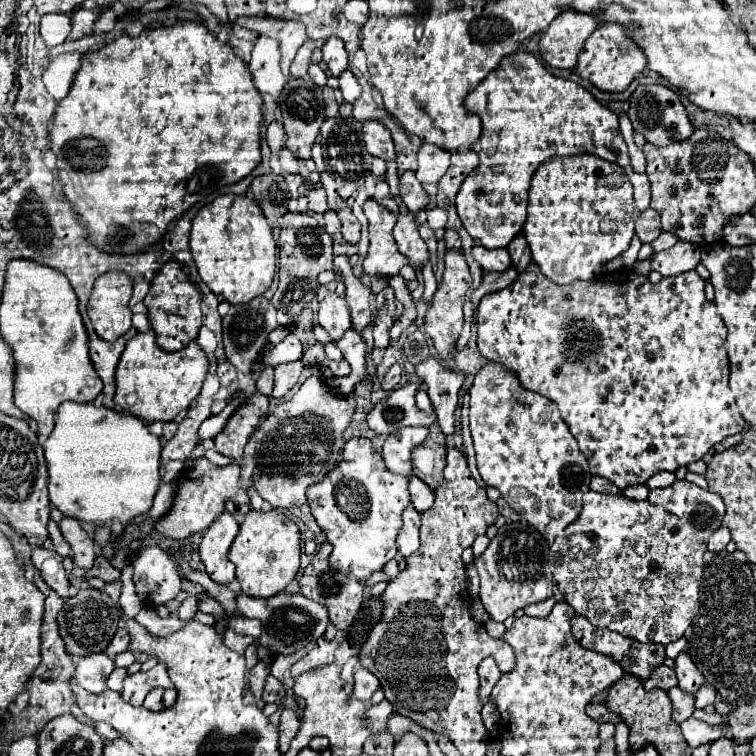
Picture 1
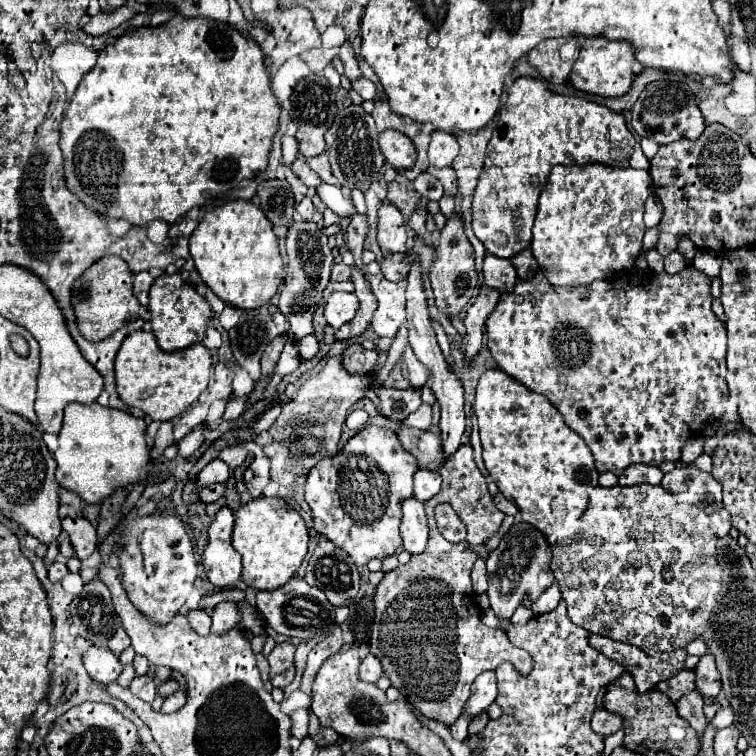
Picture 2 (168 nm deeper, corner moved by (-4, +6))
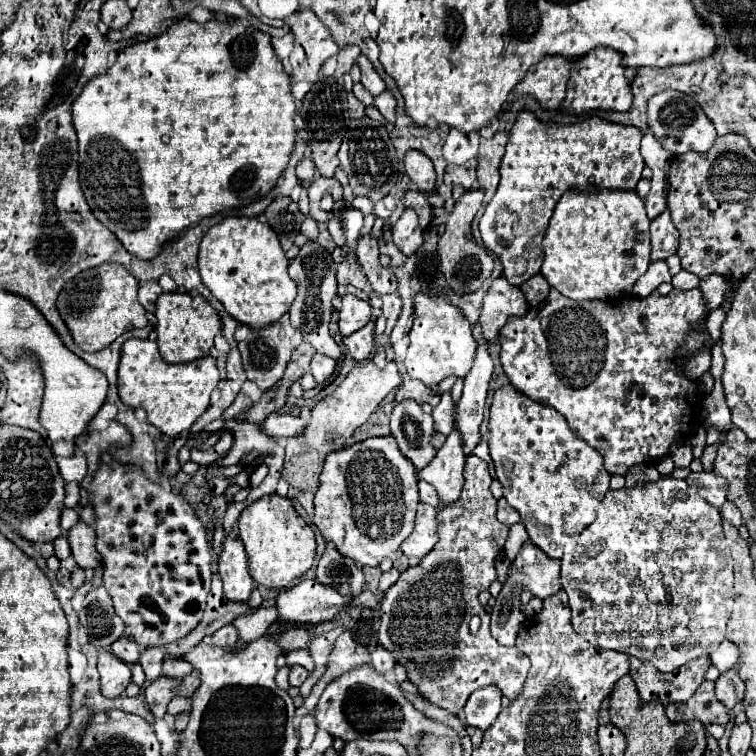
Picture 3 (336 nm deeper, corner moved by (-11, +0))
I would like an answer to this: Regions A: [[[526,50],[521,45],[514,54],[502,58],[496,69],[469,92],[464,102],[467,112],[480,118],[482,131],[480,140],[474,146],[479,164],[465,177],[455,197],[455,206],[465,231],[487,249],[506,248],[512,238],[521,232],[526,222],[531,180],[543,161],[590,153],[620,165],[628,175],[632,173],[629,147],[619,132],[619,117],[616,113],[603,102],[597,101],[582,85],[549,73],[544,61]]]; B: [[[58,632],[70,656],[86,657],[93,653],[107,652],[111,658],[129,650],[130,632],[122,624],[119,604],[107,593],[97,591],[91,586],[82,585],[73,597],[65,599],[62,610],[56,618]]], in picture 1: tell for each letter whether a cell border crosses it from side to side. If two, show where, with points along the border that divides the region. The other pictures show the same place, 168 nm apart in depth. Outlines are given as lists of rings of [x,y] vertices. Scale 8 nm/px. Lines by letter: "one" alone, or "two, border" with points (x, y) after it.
A: one
B: two, border (122, 624), (115, 631), (107, 644), (106, 650)

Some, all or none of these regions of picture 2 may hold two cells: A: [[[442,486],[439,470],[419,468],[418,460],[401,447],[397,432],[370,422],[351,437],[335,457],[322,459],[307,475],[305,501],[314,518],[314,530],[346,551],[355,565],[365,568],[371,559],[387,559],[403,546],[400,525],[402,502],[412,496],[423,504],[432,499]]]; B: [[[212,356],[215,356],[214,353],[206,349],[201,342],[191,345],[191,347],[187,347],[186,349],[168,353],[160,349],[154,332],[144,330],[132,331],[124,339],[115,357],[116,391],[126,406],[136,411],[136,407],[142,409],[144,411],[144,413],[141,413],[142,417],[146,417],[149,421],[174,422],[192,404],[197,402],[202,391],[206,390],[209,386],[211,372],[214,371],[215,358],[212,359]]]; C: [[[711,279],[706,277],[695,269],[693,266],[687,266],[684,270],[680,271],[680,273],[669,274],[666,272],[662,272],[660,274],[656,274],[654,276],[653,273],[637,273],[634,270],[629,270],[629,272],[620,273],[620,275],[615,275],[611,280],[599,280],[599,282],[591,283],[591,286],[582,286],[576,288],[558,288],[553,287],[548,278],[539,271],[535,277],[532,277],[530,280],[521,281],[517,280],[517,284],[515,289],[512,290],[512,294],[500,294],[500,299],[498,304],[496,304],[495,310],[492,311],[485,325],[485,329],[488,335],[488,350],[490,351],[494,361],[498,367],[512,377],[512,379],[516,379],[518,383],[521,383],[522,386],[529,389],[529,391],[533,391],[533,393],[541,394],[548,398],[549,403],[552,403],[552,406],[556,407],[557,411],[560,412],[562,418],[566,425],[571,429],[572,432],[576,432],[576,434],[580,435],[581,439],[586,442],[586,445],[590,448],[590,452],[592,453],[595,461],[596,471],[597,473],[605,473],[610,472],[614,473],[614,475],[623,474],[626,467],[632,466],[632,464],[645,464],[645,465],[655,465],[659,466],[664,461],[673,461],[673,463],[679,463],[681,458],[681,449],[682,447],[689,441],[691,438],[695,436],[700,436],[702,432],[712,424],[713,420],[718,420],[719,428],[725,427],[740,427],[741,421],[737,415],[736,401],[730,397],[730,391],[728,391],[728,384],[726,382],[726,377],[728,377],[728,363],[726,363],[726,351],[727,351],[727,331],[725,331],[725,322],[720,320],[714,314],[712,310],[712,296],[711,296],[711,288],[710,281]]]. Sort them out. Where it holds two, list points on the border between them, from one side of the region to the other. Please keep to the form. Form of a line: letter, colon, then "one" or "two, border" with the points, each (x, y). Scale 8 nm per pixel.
A: two, border (419, 468), (412, 476), (413, 495)
B: one
C: one

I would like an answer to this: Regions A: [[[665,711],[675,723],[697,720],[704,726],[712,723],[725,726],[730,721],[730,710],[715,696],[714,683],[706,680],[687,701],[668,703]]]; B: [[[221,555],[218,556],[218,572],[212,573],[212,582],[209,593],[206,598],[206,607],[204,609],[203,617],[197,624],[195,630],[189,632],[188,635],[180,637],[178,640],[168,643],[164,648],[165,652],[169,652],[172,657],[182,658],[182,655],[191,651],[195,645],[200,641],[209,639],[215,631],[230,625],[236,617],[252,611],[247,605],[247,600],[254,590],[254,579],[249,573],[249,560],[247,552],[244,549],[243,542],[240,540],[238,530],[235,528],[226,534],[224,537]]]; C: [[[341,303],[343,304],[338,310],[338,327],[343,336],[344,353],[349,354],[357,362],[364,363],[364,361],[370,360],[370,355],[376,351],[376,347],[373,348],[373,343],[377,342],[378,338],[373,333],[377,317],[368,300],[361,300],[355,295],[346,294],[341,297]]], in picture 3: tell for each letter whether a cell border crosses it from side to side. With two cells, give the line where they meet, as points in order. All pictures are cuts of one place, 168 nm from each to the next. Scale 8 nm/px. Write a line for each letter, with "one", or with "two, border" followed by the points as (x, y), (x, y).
A: one
B: two, border (218, 572), (222, 593), (232, 600), (245, 602)
C: two, border (373, 313), (362, 327), (343, 337)

